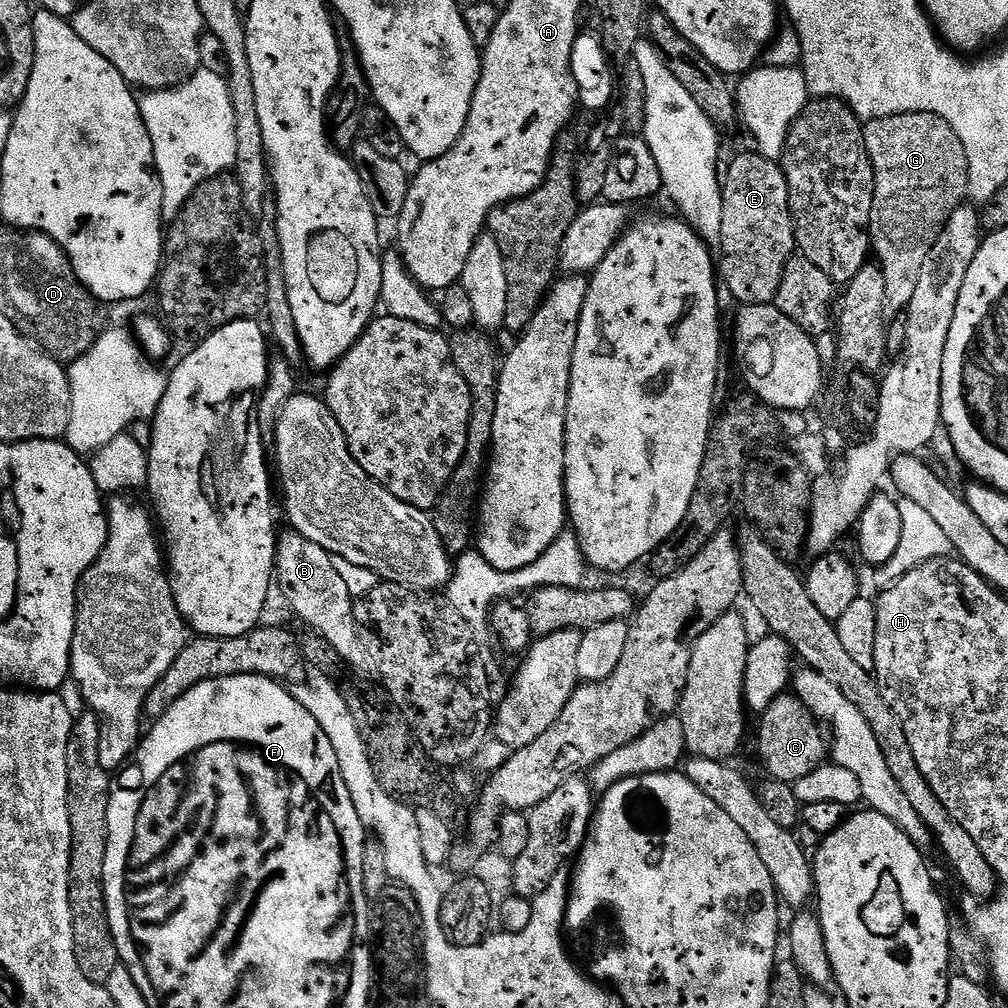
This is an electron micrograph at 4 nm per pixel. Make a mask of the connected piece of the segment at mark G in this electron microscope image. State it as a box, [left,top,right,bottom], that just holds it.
[864,112,968,318]

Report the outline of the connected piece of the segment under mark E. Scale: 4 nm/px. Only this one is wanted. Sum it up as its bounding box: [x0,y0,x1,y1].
[718,150,797,304]

